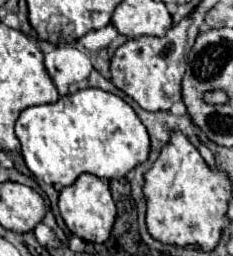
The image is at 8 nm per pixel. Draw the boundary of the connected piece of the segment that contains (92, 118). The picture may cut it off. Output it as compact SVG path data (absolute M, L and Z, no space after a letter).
M86 87L60 97L56 103L24 109L16 121L16 137L22 143L26 167L56 187L72 185L82 173L120 181L150 155L150 135L136 111L122 97L98 87Z

